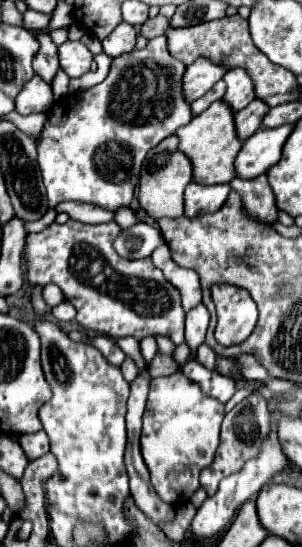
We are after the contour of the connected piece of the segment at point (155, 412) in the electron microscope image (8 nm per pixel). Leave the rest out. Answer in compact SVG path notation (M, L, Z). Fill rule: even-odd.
M182 371L152 379L140 447L144 463L150 471L152 487L160 499L164 499L164 503L184 505L198 491L198 475L214 459L222 419L224 405L216 399L208 399L208 395L204 395L196 383L184 377Z

